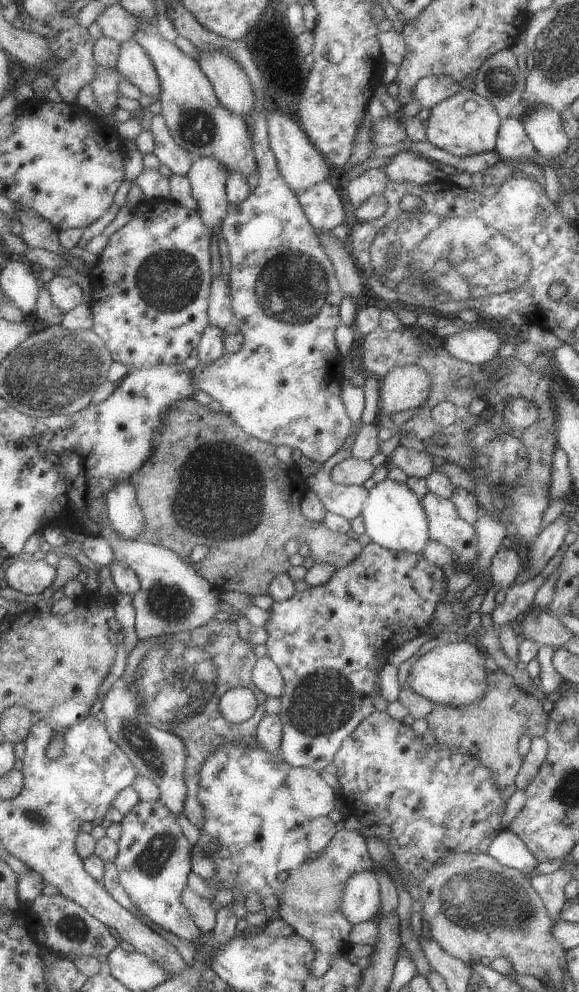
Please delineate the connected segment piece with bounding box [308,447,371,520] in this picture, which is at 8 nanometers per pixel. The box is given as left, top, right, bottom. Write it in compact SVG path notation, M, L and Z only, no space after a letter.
M352 447L342 448L336 456L332 456L315 475L308 478L311 489L322 498L329 512L344 515L350 520L363 516L368 506L371 490L364 485L338 484L333 477L334 467L351 457Z

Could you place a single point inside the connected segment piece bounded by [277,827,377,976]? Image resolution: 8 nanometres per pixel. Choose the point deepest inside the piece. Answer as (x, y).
(313, 901)

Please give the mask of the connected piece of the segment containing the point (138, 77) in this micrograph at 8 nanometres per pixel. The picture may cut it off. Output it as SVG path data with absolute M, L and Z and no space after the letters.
M137 40L123 42L118 69L123 76L128 76L136 86L142 88L146 96L161 100L162 78L143 44Z

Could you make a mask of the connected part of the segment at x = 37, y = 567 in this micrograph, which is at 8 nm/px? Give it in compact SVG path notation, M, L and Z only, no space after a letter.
M17 558L7 570L5 577L10 587L24 594L42 594L56 584L58 568L47 559L24 561Z

